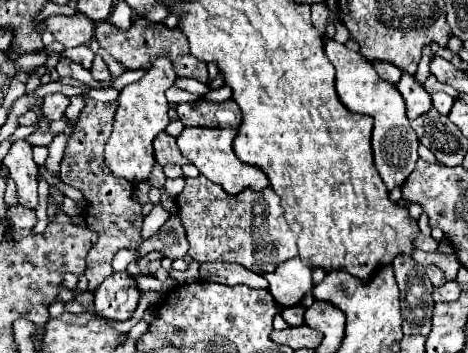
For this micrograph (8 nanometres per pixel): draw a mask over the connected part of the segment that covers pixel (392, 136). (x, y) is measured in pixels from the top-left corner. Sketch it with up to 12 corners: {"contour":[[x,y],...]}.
{"contour":[[325,41],[337,93],[371,115],[375,167],[389,191],[415,169],[417,135],[399,91],[371,61]]}

